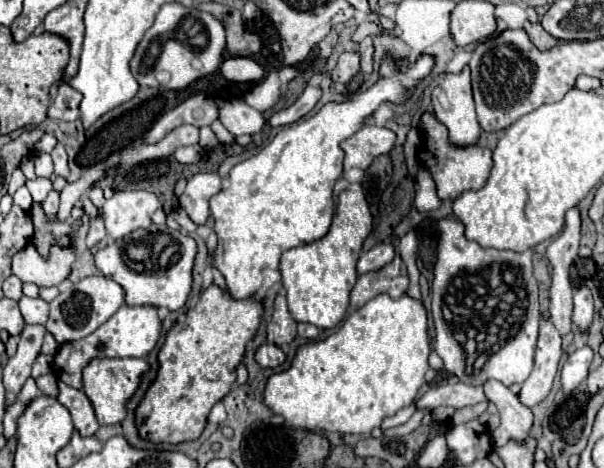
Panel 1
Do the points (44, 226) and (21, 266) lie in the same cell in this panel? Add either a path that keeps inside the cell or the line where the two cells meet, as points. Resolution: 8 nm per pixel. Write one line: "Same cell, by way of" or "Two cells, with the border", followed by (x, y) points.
Two cells, with the border (32, 244), (37, 248), (41, 256), (47, 257), (53, 243), (61, 242), (63, 245), (70, 243), (73, 229)

